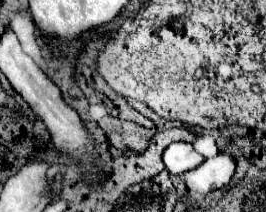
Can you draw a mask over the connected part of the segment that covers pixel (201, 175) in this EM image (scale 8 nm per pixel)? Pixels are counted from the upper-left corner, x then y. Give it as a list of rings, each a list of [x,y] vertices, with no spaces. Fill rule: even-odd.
[[[218,153],[216,157],[206,159],[200,167],[184,173],[186,189],[198,193],[210,193],[222,189],[234,175],[234,169],[236,169],[234,159],[228,153]]]

